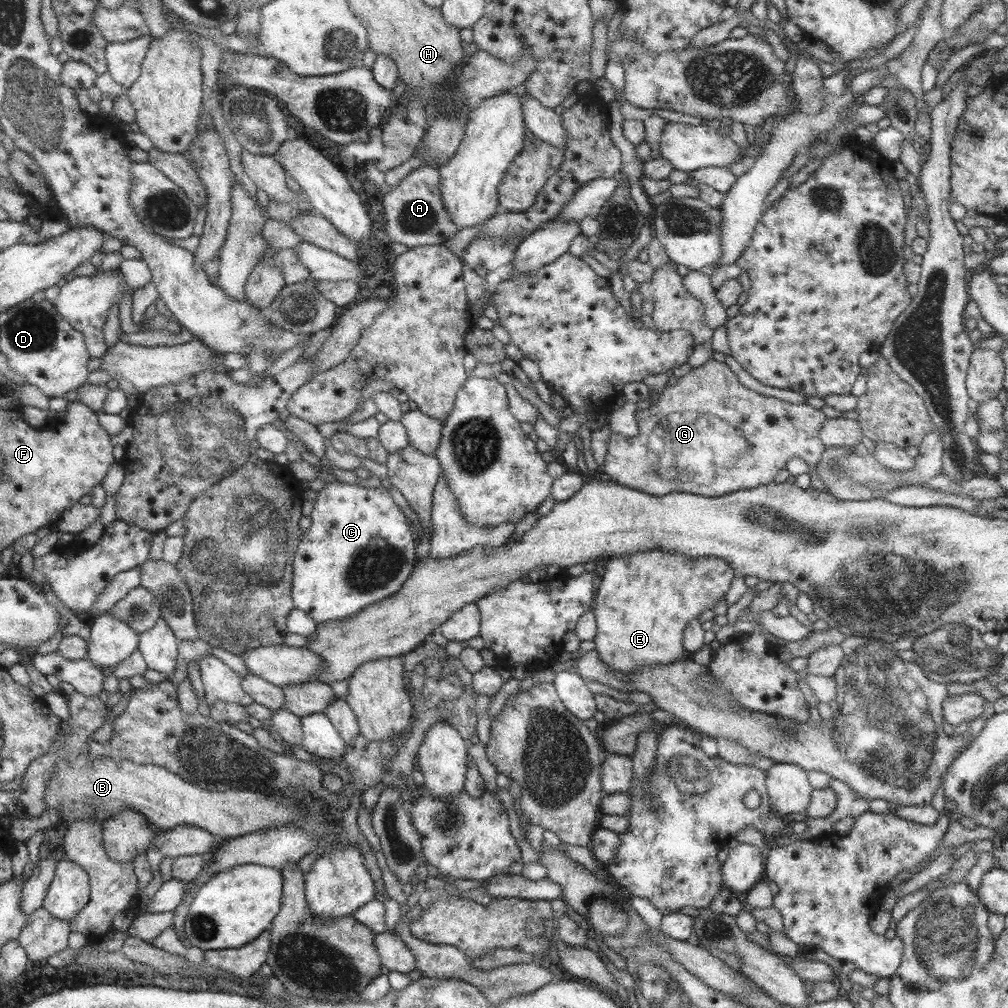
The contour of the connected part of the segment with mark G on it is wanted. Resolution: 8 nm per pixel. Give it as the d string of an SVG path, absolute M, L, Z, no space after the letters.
M711 358L705 362L705 364L693 367L693 369L687 371L685 375L679 377L674 386L667 386L647 408L636 410L638 433L635 436L629 438L611 432L608 433L606 458L598 470L597 475L606 480L624 485L627 488L649 493L651 496L663 496L664 494L675 492L675 490L685 490L685 492L706 497L728 495L735 491L773 483L773 476L775 476L781 468L785 469L785 462L794 456L806 462L807 465L815 465L823 450L826 449L818 437L819 425L825 422L825 419L827 418L819 409L814 409L806 402L802 404L789 403L774 397L761 396L748 390L739 384L737 377L733 375L729 366Z

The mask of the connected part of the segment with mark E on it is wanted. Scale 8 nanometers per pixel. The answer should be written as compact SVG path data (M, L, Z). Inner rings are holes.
M661 549L625 553L604 560L605 568L601 585L597 588L596 604L592 607L596 619L596 635L593 651L599 660L616 673L630 673L649 666L667 666L683 661L684 628L703 610L726 594L733 578L732 565L716 556L689 558L684 554L668 553Z

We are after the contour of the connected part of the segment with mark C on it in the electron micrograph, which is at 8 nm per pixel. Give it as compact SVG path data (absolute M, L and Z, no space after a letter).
M331 480L316 493L314 501L309 516L310 526L297 545L292 560L292 602L295 609L307 614L316 624L333 624L347 620L369 604L400 591L415 564L415 540L385 487L380 484L375 488L365 488Z

